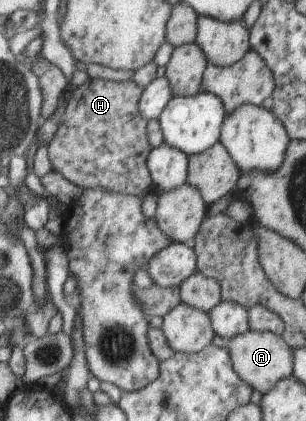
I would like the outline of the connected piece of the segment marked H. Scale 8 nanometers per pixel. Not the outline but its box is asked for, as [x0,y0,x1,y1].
[48,78,154,197]

